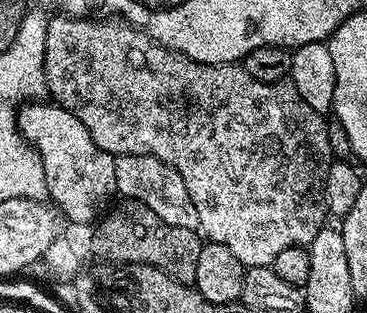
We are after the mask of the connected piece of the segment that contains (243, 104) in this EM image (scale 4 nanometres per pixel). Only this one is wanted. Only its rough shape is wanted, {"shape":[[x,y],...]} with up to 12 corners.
{"shape":[[96,16],[47,97],[173,166],[203,237],[271,266],[325,229],[325,115]]}

